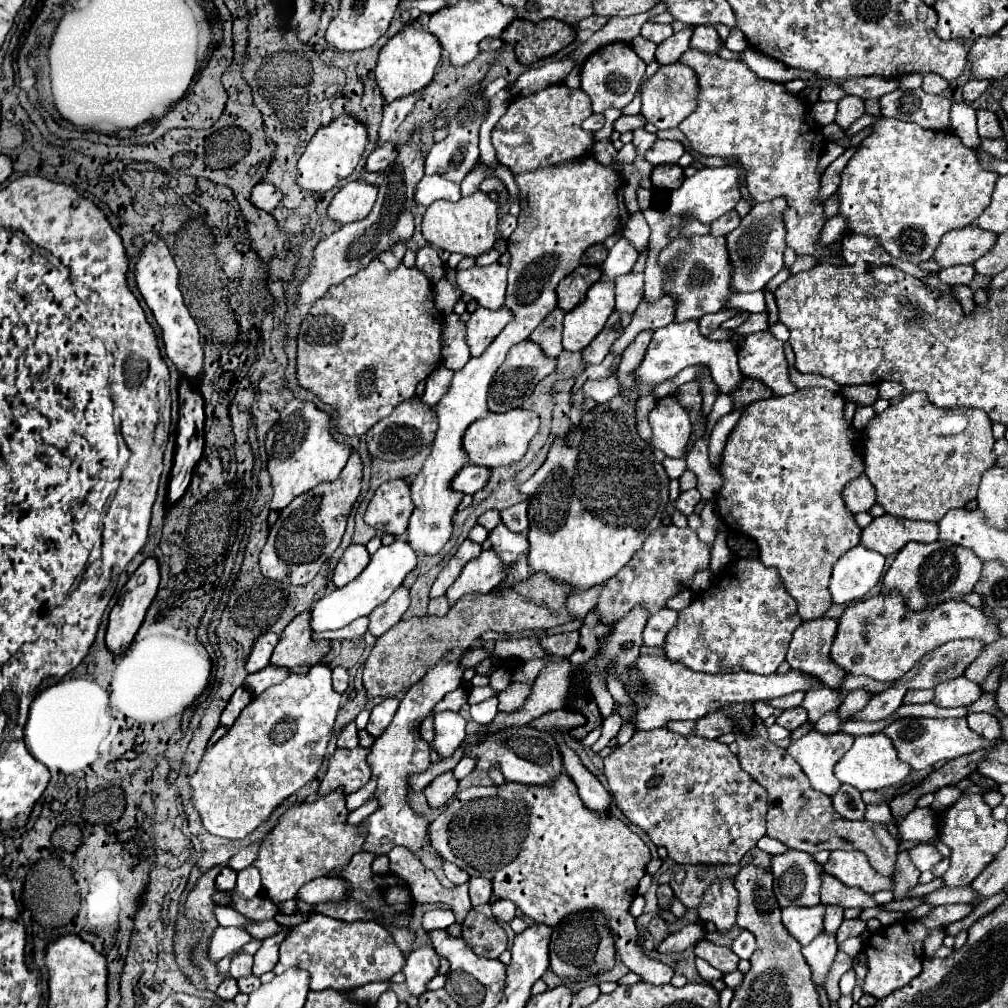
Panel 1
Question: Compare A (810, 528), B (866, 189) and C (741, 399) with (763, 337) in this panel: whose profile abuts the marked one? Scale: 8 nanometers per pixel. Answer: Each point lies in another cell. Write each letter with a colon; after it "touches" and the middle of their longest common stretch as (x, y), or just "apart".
A: touches (786, 394)
B: apart
C: touches (761, 382)

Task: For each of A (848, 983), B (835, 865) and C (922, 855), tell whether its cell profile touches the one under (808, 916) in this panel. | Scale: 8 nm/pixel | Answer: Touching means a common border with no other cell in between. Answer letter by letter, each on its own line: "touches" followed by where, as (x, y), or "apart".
A: apart
B: apart
C: apart

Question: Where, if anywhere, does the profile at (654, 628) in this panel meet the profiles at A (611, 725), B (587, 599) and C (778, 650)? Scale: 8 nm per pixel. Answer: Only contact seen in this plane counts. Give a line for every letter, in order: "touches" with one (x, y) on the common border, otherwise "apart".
A: apart
B: apart
C: touches (669, 629)

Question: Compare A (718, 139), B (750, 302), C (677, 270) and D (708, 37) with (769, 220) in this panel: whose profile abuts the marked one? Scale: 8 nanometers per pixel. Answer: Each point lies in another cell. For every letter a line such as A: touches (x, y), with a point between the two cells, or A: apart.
A: touches (782, 214)
B: touches (747, 292)
C: touches (728, 263)
D: apart

